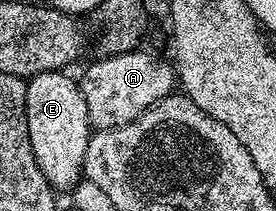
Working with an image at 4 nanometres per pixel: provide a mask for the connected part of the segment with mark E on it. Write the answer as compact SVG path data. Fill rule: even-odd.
M54 70L26 79L25 116L29 124L29 144L33 144L33 156L45 180L56 192L74 190L83 178L85 148L89 148L93 133L89 112L85 108L85 96L81 96L78 81L69 75Z

